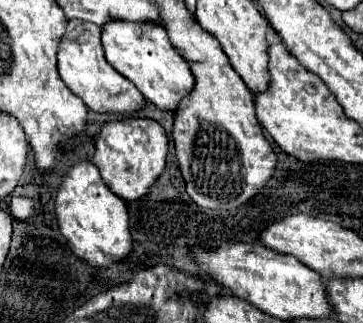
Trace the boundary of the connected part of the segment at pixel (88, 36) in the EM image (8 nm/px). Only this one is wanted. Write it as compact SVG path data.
M80 19L68 21L66 33L58 47L60 77L66 83L66 87L70 87L72 93L76 93L86 103L86 107L90 107L98 113L104 113L104 111L132 113L144 105L144 97L142 97L142 93L138 93L138 89L130 81L126 81L126 77L122 77L106 61L106 57L102 53L100 33L102 33L102 29L94 23L80 21Z

